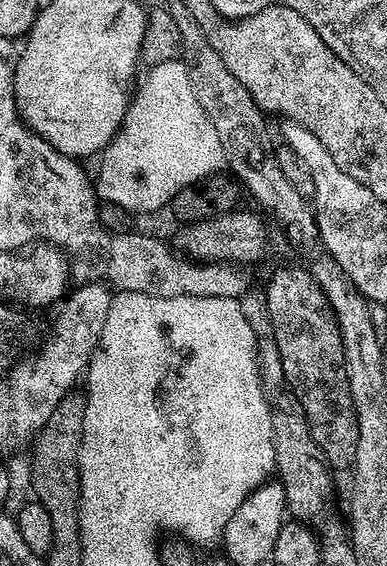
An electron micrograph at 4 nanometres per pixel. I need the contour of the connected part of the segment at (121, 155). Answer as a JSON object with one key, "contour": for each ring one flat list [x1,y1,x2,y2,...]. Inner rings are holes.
{"contour":[[179,59,151,65,145,73,137,82,118,134,100,154,106,161,102,161,101,184,96,188,97,194,105,194,106,197,114,198,114,201,121,201,122,207,133,215,154,213,165,205,167,208,184,187,213,174,217,165,226,165,226,156,220,147,220,135,216,135,216,127,212,127,204,107,200,107,192,91,192,79,186,69,186,62]]}

